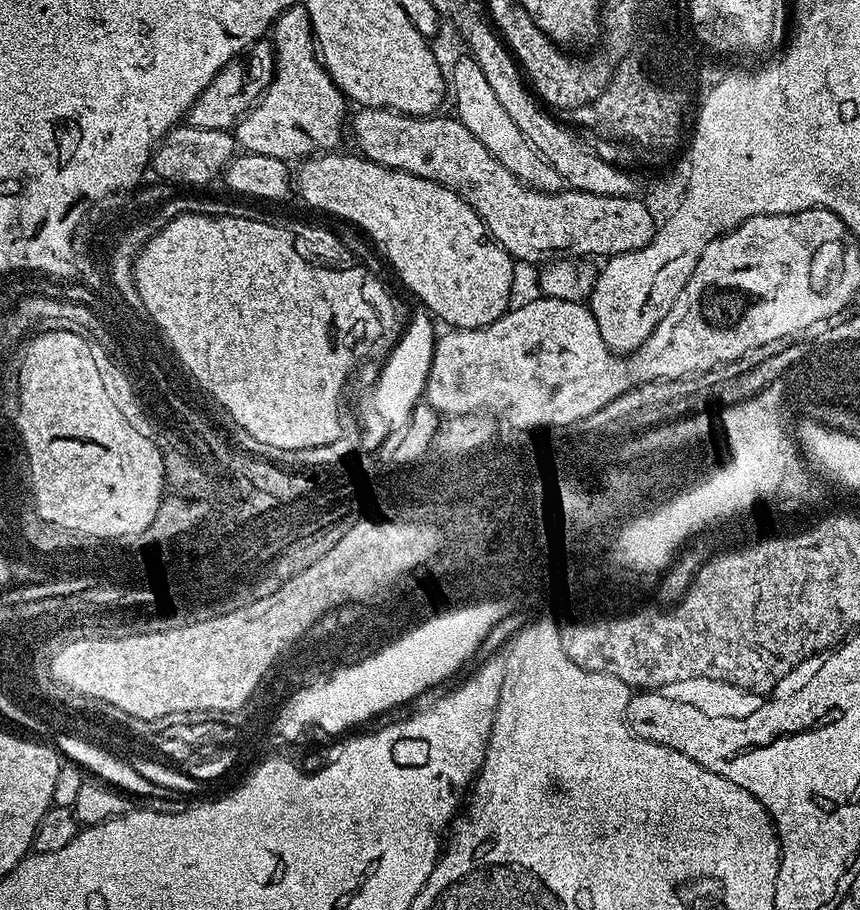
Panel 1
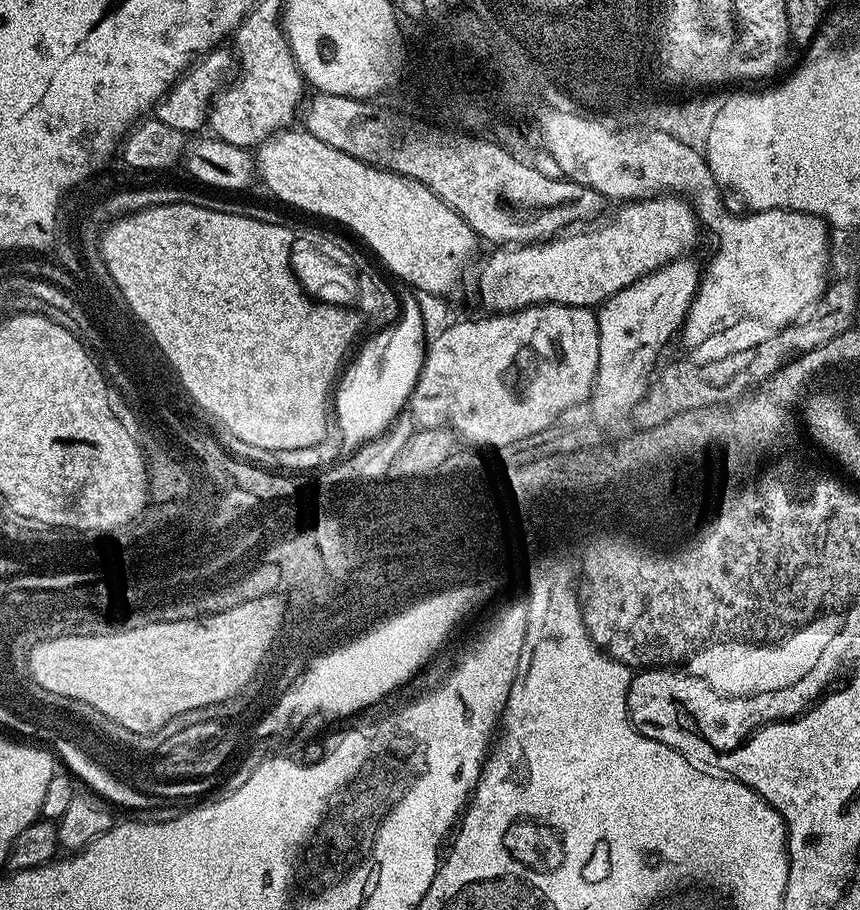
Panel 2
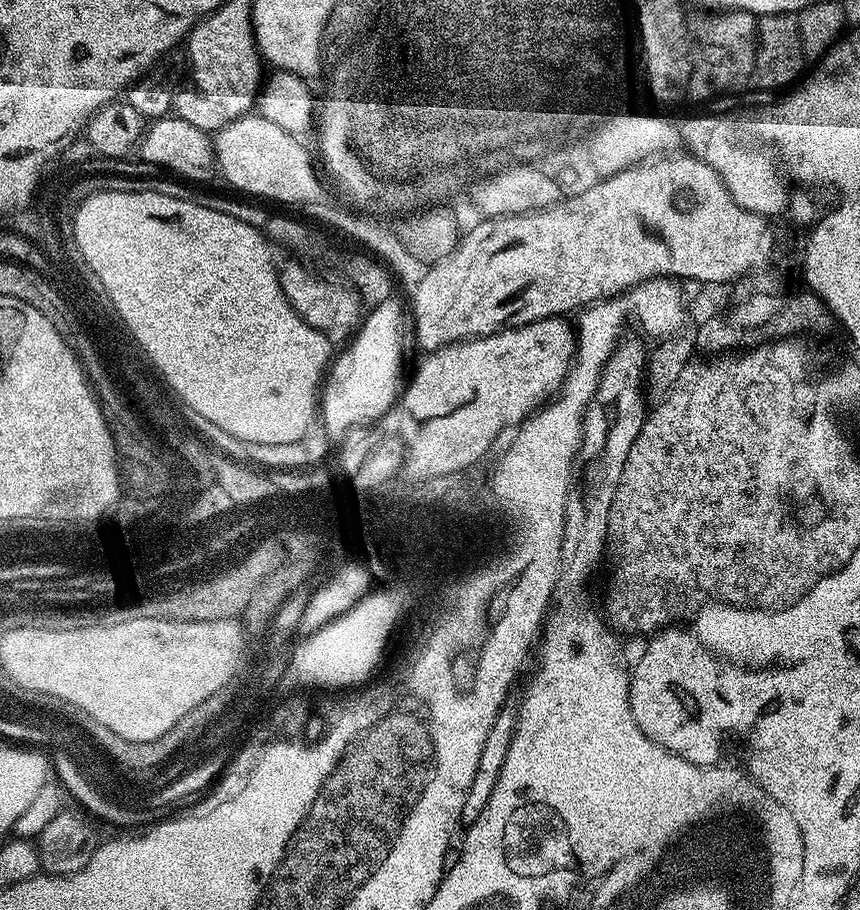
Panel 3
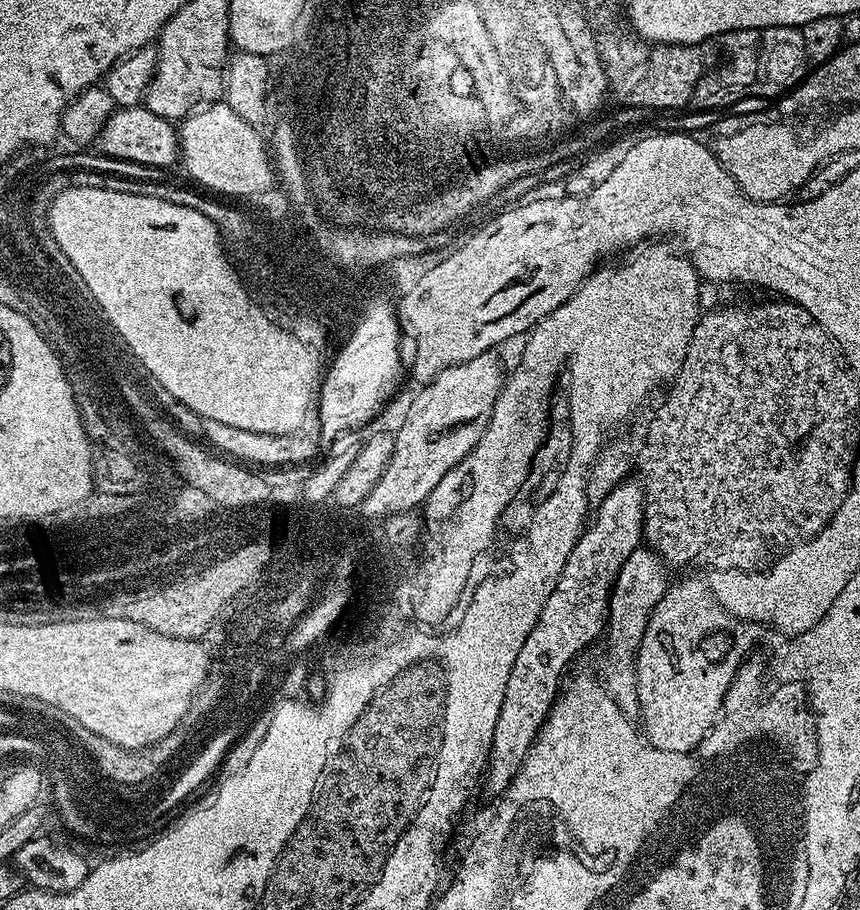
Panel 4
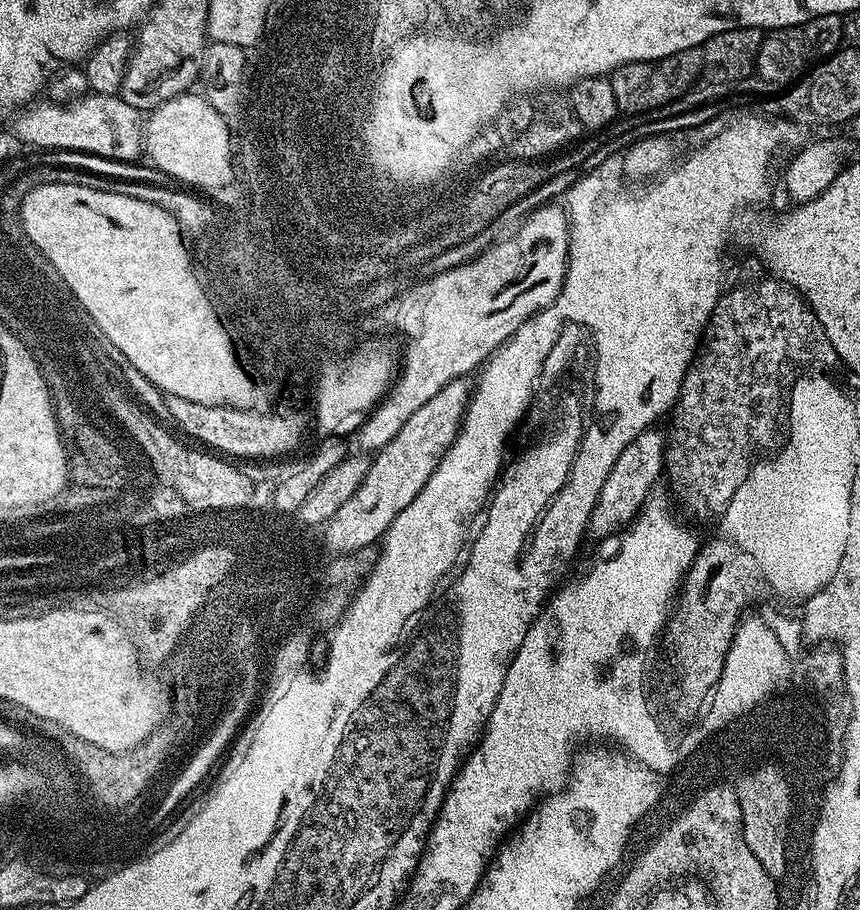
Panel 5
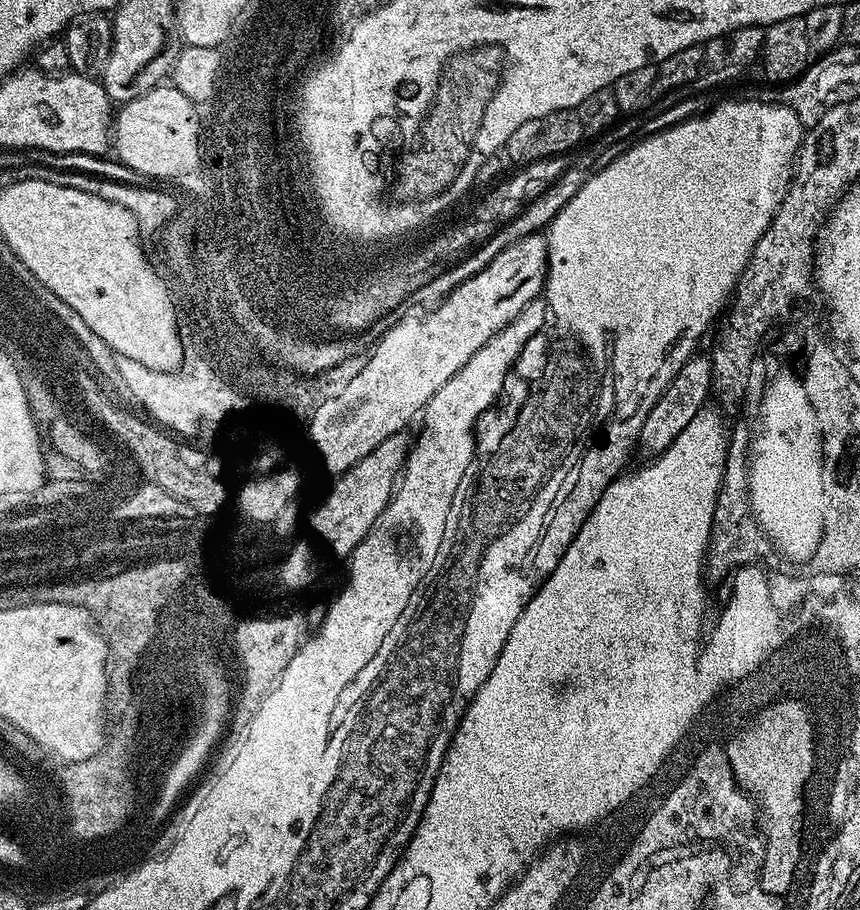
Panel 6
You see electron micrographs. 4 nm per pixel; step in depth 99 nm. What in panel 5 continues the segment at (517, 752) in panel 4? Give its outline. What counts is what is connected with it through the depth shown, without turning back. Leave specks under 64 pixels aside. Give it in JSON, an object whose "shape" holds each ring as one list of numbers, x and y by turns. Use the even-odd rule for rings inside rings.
{"shape":[[651,427,638,434,630,445,622,450,613,469,602,484,602,491,595,503,591,517,588,519,588,532,596,540,615,535,631,523,634,516,653,491,652,484,661,476,666,468,667,437,658,428]]}

